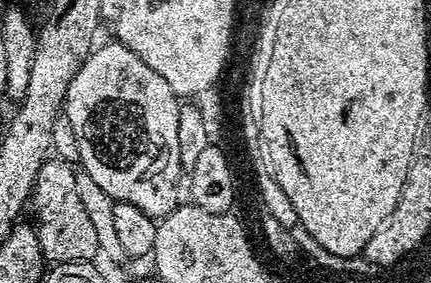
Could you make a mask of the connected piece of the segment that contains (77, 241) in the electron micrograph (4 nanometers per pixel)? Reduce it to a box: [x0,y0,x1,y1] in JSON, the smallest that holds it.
[32,158,99,265]

